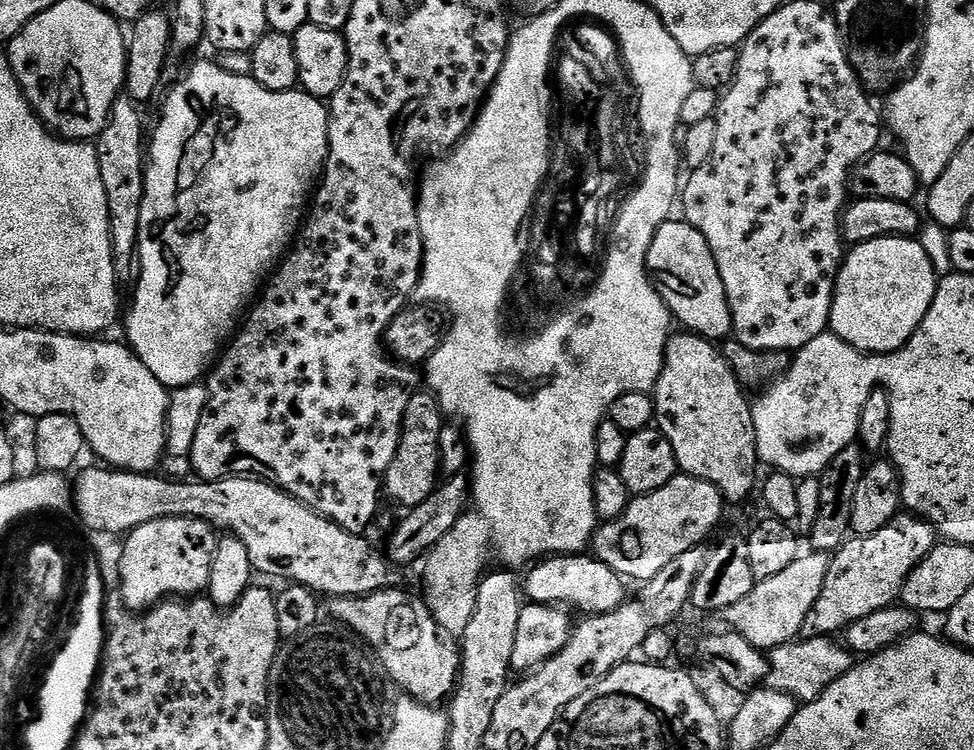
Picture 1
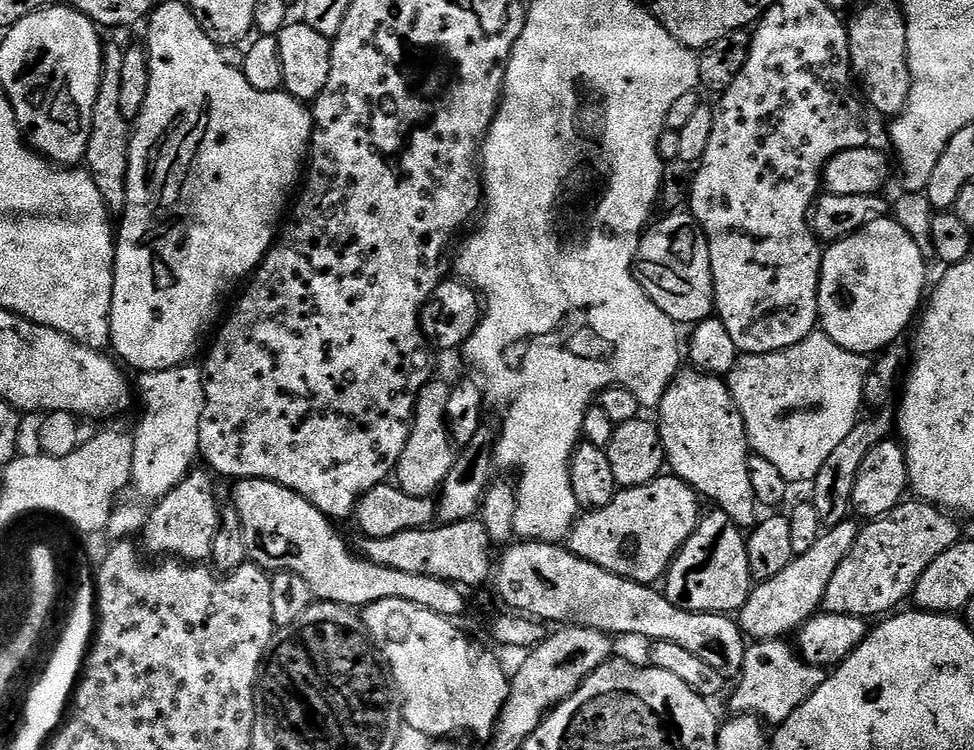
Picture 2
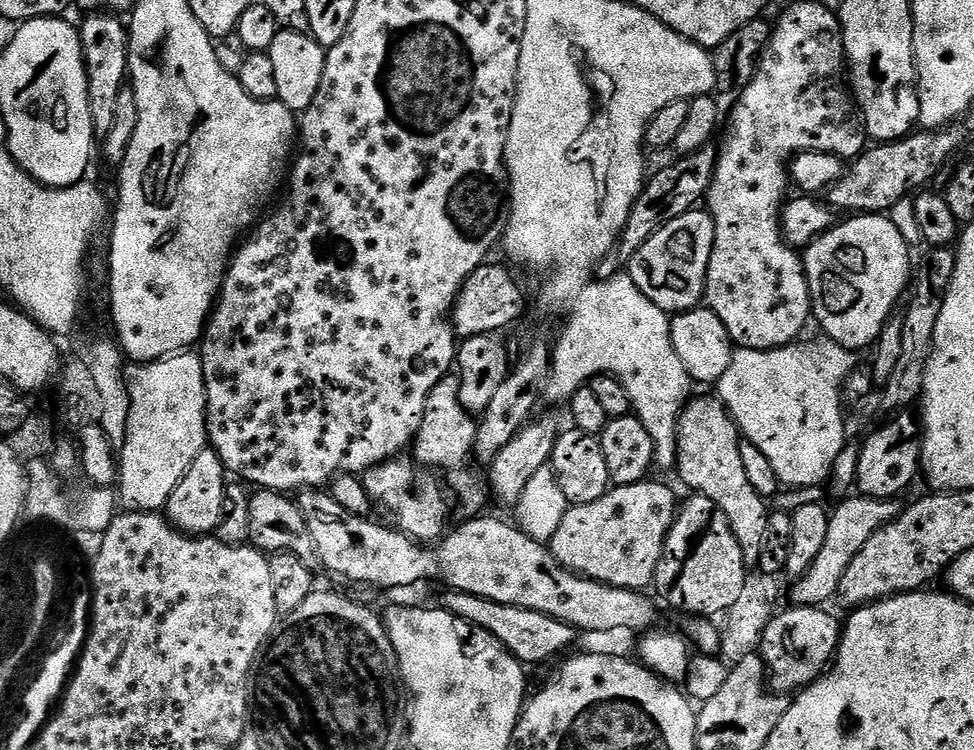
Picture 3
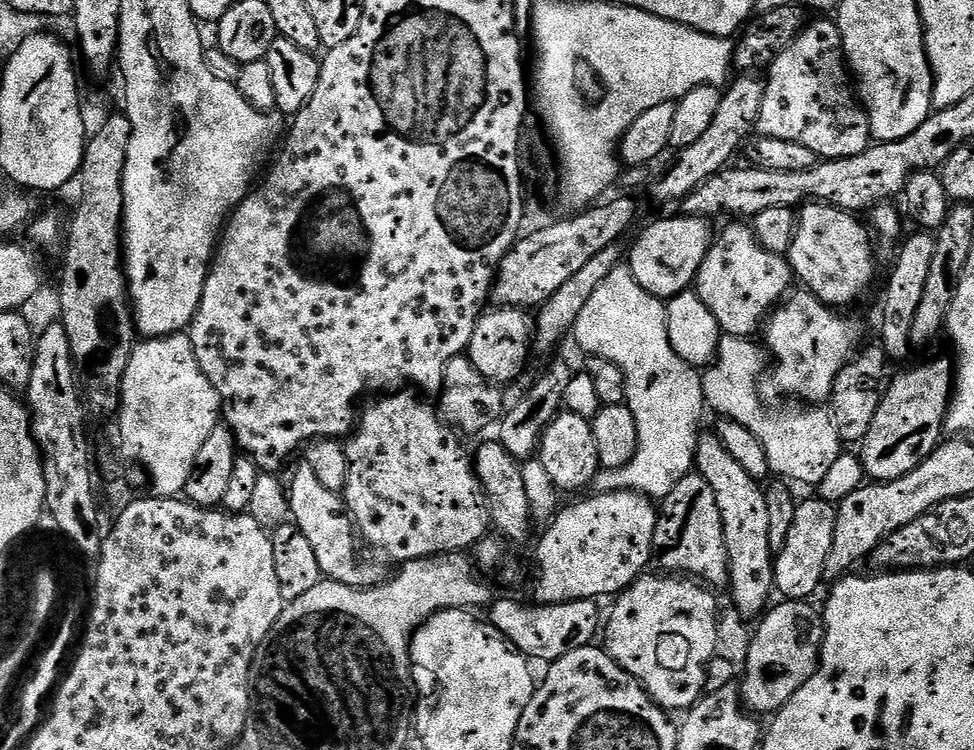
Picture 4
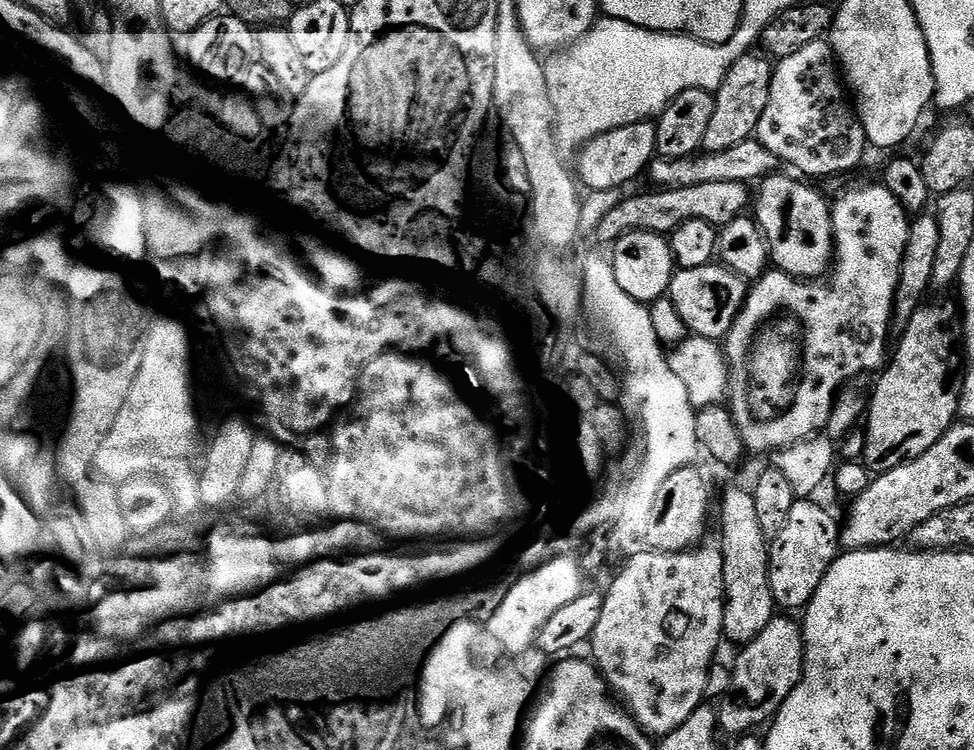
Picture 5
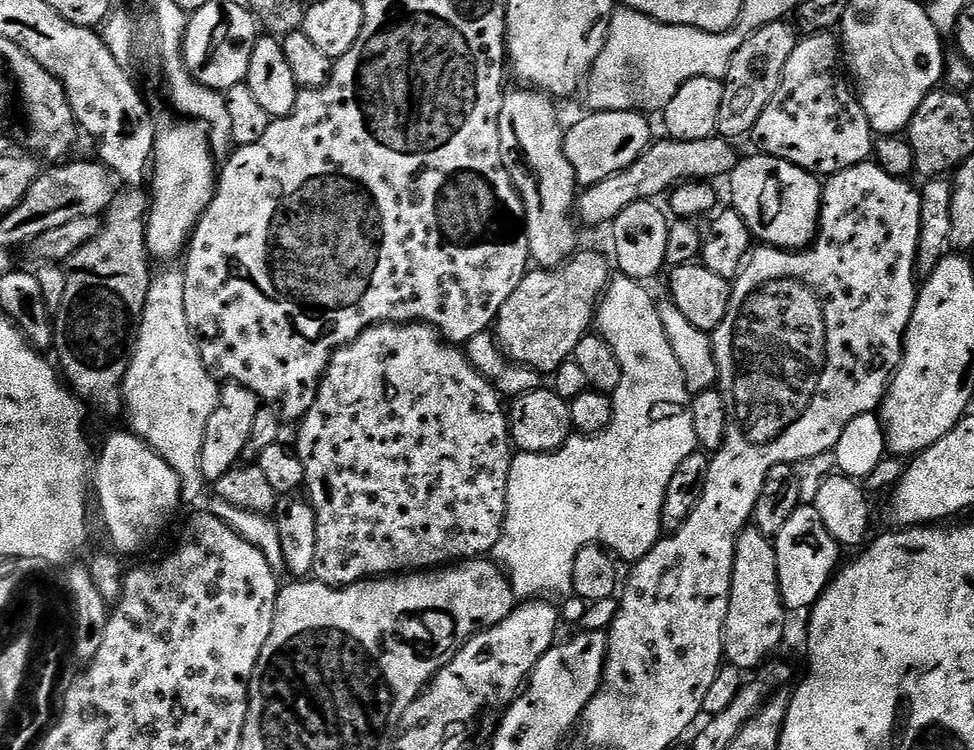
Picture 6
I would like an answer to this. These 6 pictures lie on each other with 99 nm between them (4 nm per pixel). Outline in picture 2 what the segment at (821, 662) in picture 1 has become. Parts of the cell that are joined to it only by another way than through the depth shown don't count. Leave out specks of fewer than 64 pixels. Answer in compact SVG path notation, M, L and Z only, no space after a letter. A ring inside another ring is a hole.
M787 639L757 640L746 647L746 658L735 681L736 693L732 696L732 712L746 716L754 716L772 726L785 724L822 686L826 672L821 665L806 662L795 647L788 645Z

